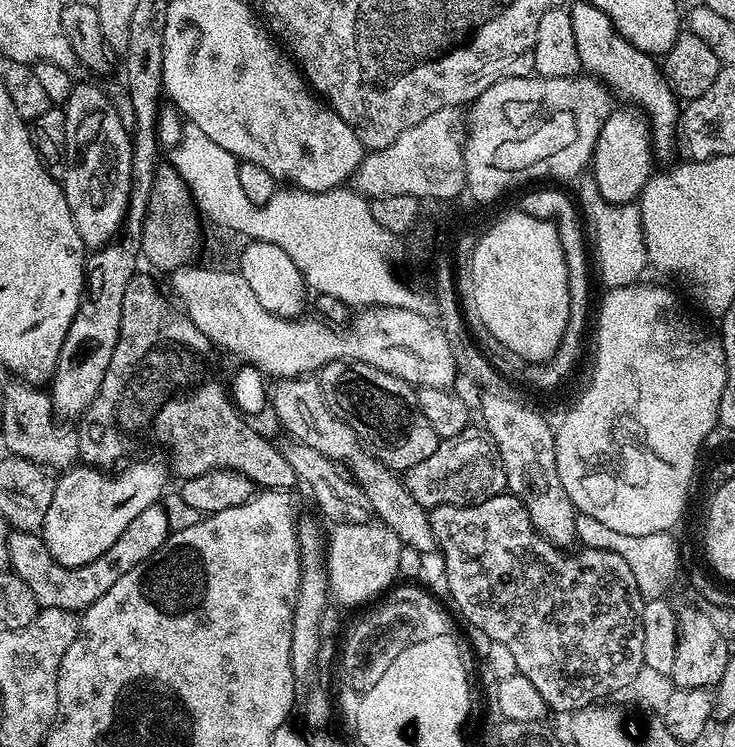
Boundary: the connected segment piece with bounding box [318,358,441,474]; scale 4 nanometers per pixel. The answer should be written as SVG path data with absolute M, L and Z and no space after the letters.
M345 358L320 369L318 379L326 406L330 406L332 413L354 430L360 443L393 472L403 474L418 466L418 462L430 458L440 444L434 426L426 422L426 414L422 414L418 406L416 388L402 378L360 360Z

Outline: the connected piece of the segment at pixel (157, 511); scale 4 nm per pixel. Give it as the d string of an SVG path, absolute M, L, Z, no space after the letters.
M155 503L142 510L142 514L138 514L138 518L134 518L134 522L130 522L130 526L122 530L118 542L114 542L114 546L110 546L106 554L98 554L94 562L86 562L86 566L62 566L46 550L43 535L9 531L10 567L18 574L18 578L22 578L22 582L26 582L26 586L30 586L30 591L34 593L41 608L83 613L85 608L98 602L98 598L102 598L102 594L106 594L106 590L110 590L110 586L114 586L118 578L123 578L129 570L134 570L138 562L146 562L146 558L150 558L154 550L163 546L164 539L170 535L170 527L168 528L168 516L160 507L159 503Z

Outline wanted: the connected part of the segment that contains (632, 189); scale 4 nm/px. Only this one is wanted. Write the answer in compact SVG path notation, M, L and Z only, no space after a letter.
M628 106L613 109L599 131L590 161L592 177L602 197L611 204L619 205L635 201L653 173L652 160L651 128L643 113Z

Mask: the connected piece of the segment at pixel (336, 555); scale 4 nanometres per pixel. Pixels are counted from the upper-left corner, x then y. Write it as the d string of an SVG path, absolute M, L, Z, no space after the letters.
M375 518L360 522L350 522L349 524L332 524L330 530L332 530L332 533L329 536L327 533L326 536L326 567L328 569L328 591L331 599L337 605L345 606L344 604L364 604L367 600L374 599L375 596L379 596L379 598L383 597L397 583L398 577L400 576L400 550L402 545L398 534L394 534L394 530L390 530L390 526L381 524Z

